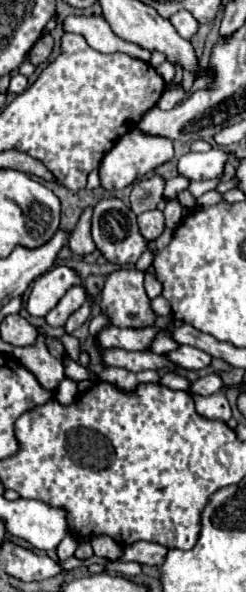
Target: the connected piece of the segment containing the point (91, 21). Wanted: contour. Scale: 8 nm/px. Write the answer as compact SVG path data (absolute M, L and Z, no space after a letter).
M67 16L63 20L63 30L83 34L87 44L99 52L125 52L131 58L137 58L143 62L151 60L149 50L117 38L117 34L109 30L109 24L105 22L103 16Z

